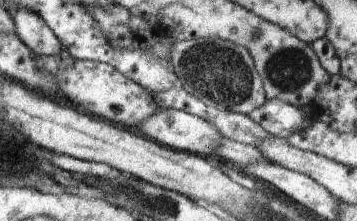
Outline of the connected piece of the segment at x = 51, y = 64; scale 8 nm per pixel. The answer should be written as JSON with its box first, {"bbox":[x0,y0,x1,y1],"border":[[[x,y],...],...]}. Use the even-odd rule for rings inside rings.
{"bbox":[36,51,164,129],"border":[[[62,51],[58,56],[38,55],[36,66],[40,70],[54,74],[58,82],[58,90],[63,92],[68,100],[74,103],[74,106],[84,106],[86,112],[102,116],[106,120],[115,122],[118,126],[137,129],[150,116],[164,110],[156,102],[154,94],[130,78],[126,78],[109,64],[75,59],[68,54],[68,51]]]}

